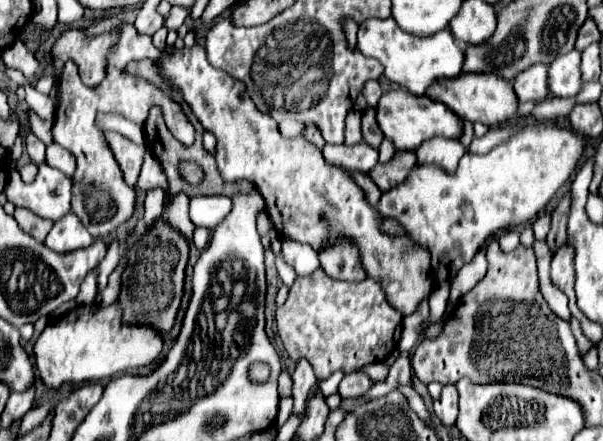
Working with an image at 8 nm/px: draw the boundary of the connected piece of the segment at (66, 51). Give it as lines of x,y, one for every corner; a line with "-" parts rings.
119,28
87,36
83,30
67,30
53,46
53,62
55,62
55,78
61,74
61,68
67,60
74,60
80,71
84,84
95,87
105,78
107,56
115,50
119,42

